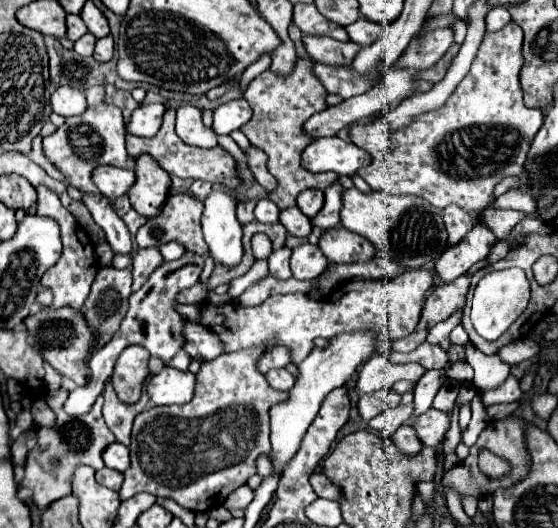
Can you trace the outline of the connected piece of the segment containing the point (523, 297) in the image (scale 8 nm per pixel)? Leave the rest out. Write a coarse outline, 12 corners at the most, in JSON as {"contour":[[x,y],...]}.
{"contour":[[518,267],[480,279],[480,335],[500,337],[526,309]]}

